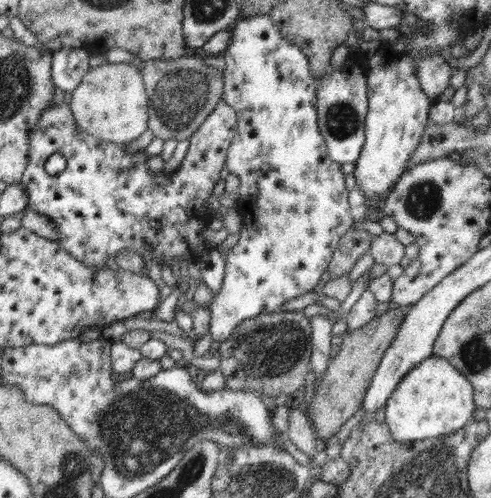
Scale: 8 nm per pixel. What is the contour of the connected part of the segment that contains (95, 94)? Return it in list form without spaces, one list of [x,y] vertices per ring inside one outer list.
[[[108,63],[104,64],[104,66],[90,68],[82,78],[80,85],[72,90],[72,100],[69,108],[80,131],[114,144],[126,146],[136,141],[148,130],[149,101],[146,88],[141,71],[131,64]]]

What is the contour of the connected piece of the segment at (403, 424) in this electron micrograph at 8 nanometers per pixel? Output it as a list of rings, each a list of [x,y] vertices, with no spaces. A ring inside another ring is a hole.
[[[432,355],[413,366],[400,379],[386,401],[384,418],[398,442],[412,443],[455,433],[472,420],[475,408],[470,381],[445,358]]]

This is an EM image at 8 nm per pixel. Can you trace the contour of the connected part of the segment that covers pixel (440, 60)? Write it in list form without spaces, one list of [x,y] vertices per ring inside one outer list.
[[[428,55],[421,58],[416,67],[420,87],[431,101],[440,99],[444,90],[450,86],[452,68],[446,57],[446,55]]]

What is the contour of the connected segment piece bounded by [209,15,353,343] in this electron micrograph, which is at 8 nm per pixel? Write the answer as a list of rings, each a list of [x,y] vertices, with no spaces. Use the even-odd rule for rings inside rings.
[[[241,16],[231,28],[231,41],[227,49],[222,54],[226,61],[226,69],[224,74],[224,92],[222,92],[222,101],[228,104],[236,117],[238,118],[235,128],[235,136],[228,148],[227,161],[225,166],[232,174],[236,174],[240,178],[240,186],[238,191],[238,202],[236,210],[242,218],[242,228],[240,231],[239,241],[226,253],[225,256],[225,275],[222,286],[218,294],[213,298],[209,306],[211,314],[209,332],[212,340],[222,343],[232,333],[233,330],[243,320],[254,318],[260,313],[272,313],[279,310],[280,306],[292,298],[302,296],[307,292],[315,289],[315,286],[320,282],[320,276],[327,270],[333,252],[338,248],[339,240],[344,236],[344,233],[352,228],[353,217],[350,213],[350,204],[348,202],[348,189],[344,184],[344,173],[342,173],[341,165],[334,162],[328,156],[326,149],[326,141],[320,135],[318,129],[318,112],[316,111],[316,82],[318,79],[310,75],[310,63],[306,55],[300,50],[299,46],[286,40],[279,32],[272,19],[269,16]]]

